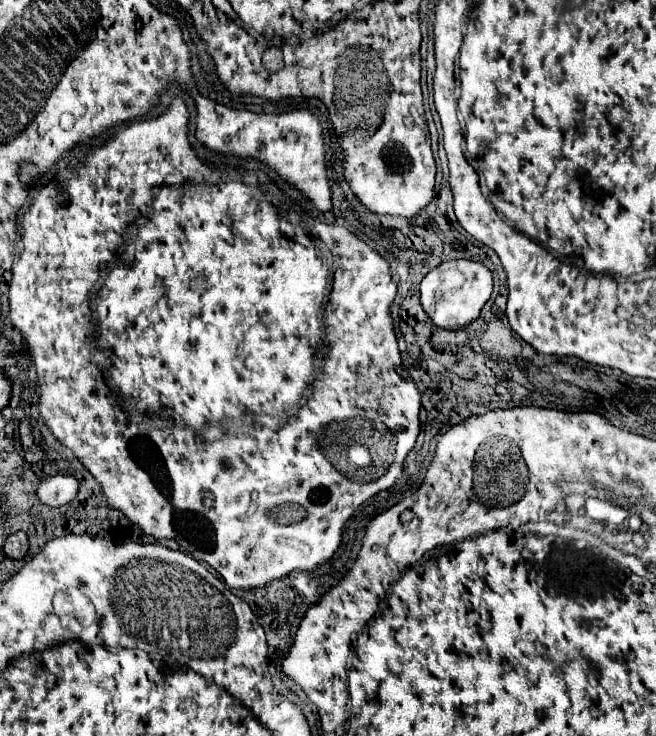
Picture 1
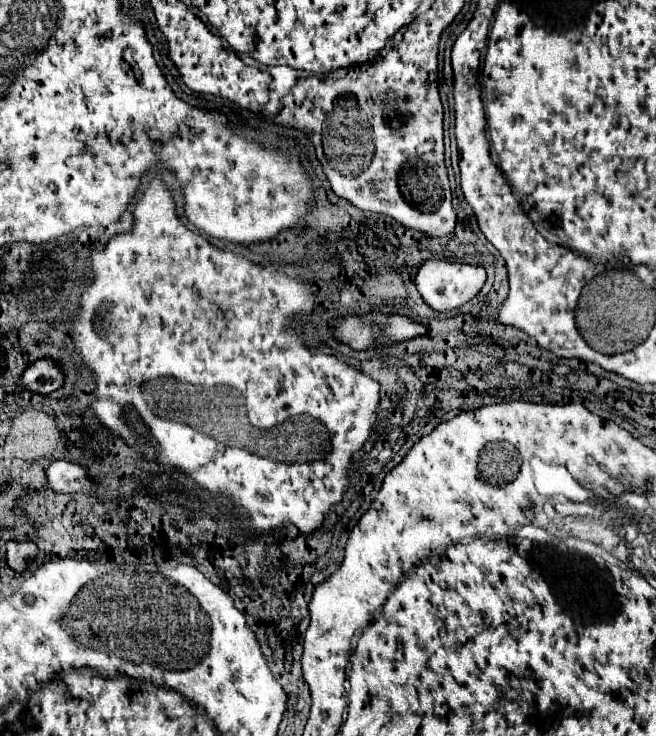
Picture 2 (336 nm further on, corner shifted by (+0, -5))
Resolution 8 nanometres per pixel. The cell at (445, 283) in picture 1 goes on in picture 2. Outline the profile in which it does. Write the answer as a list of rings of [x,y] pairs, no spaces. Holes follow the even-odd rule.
[[[427,259],[425,263],[421,263],[417,277],[415,277],[415,285],[417,285],[421,297],[435,311],[447,311],[447,309],[461,307],[463,303],[467,303],[469,299],[473,299],[481,291],[483,283],[485,283],[485,269],[483,267],[449,263],[449,261],[441,261],[441,259]]]

